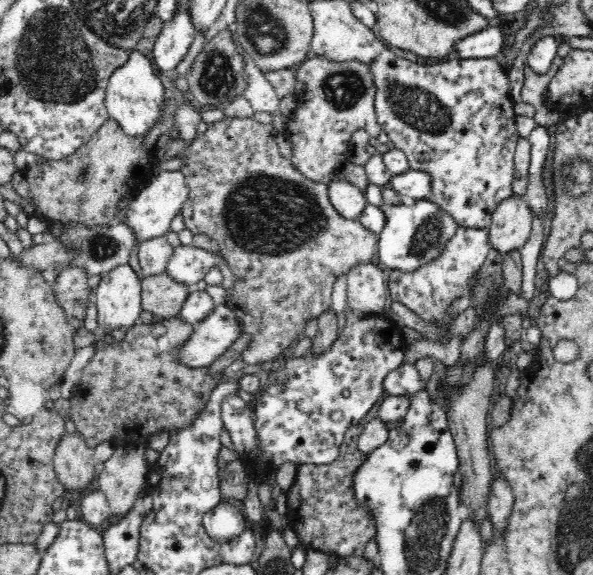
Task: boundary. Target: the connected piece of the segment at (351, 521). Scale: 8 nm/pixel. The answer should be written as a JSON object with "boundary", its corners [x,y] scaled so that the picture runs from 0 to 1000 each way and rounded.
{"boundary":[[[595,741],[580,760],[570,798],[555,807],[503,810],[496,843],[484,861],[484,894],[487,917],[508,941],[508,948],[573,969],[609,969],[614,953],[632,936],[634,918],[627,901],[612,882],[599,873],[592,852],[594,828],[600,814],[616,800],[600,781],[600,765],[614,743]]]}

